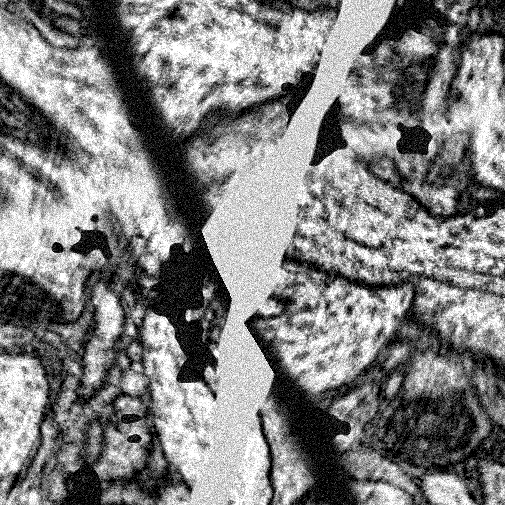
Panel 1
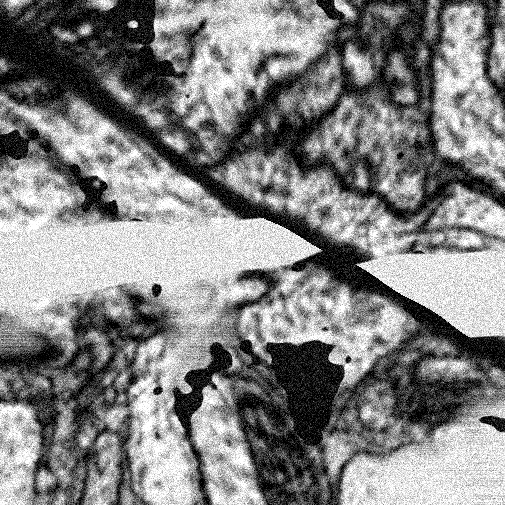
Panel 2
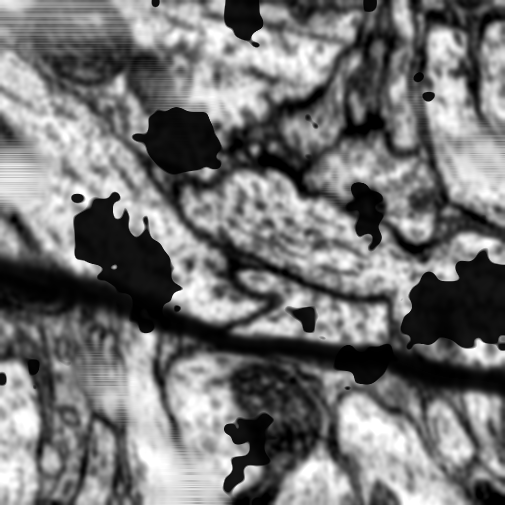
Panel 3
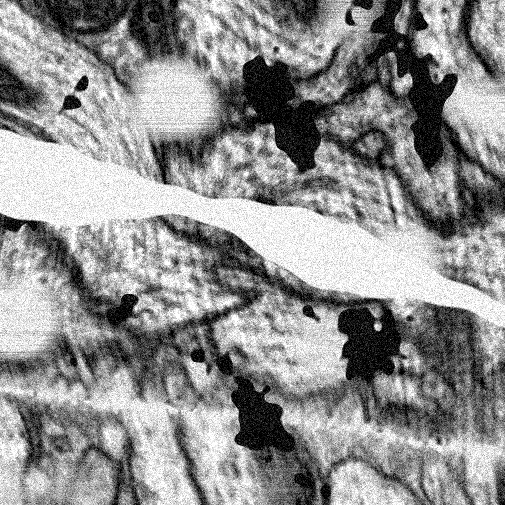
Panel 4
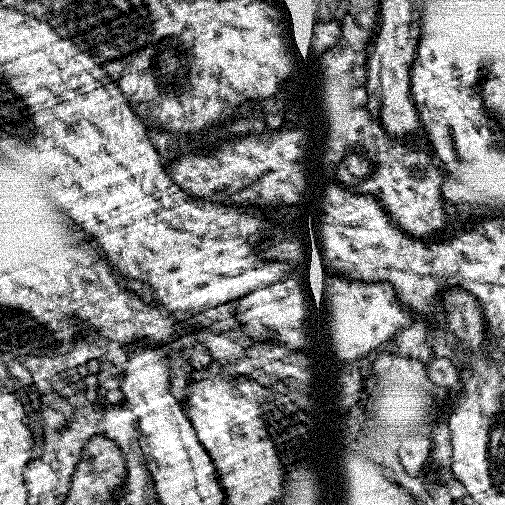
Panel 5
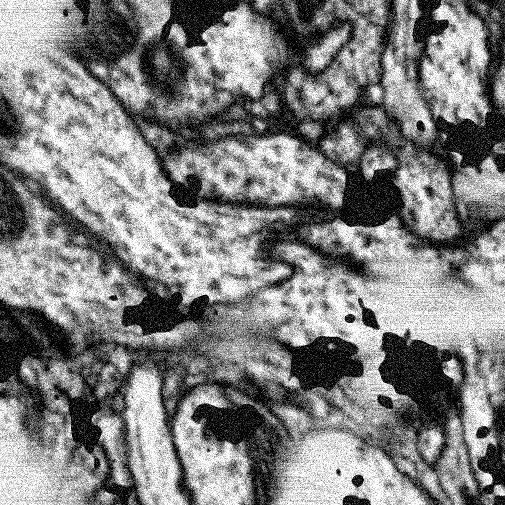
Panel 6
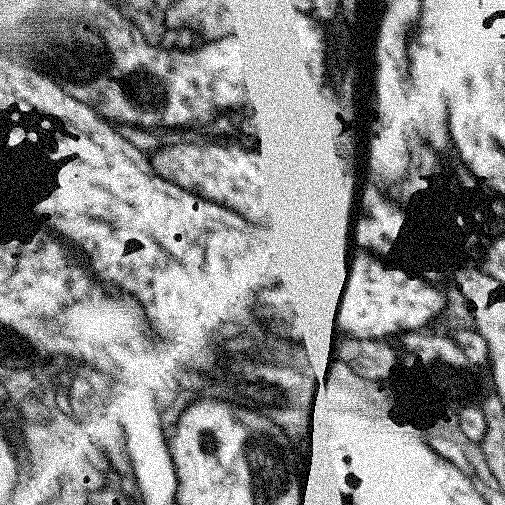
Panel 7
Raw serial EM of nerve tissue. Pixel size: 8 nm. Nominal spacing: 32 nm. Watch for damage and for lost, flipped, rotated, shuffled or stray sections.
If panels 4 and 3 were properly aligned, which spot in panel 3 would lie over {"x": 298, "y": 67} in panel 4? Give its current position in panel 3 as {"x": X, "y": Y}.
{"x": 297, "y": 80}

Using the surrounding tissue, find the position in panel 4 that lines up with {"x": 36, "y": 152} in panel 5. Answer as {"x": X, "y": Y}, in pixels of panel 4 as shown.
{"x": 36, "y": 112}

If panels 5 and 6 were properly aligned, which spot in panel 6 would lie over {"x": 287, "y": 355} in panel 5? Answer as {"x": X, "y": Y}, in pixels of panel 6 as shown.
{"x": 278, "y": 358}

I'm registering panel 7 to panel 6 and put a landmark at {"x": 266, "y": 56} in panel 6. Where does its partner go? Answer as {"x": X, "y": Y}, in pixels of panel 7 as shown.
{"x": 326, "y": 59}

